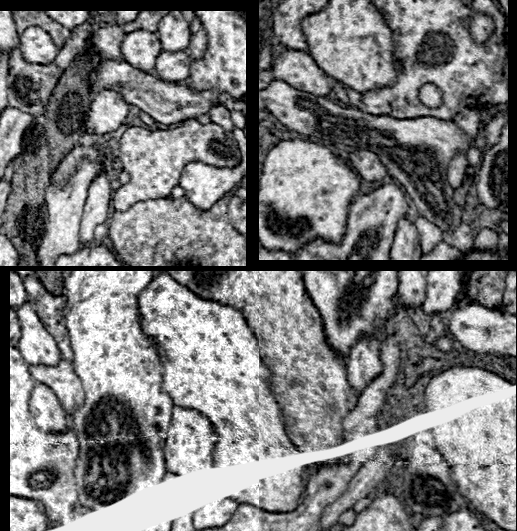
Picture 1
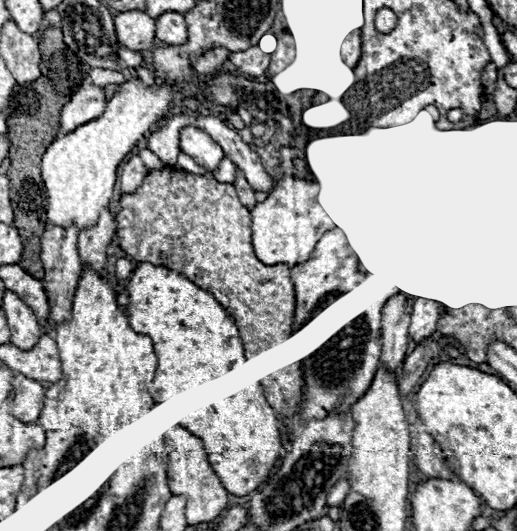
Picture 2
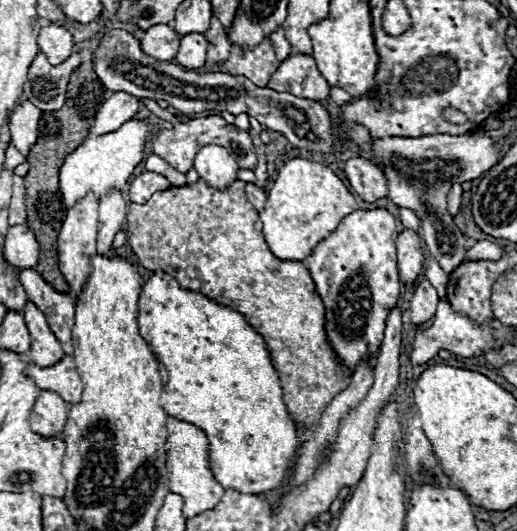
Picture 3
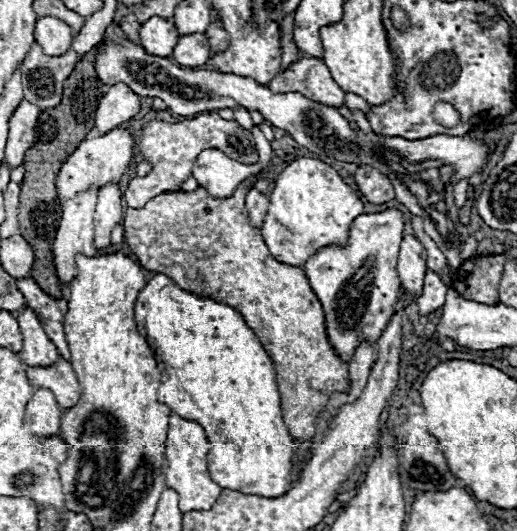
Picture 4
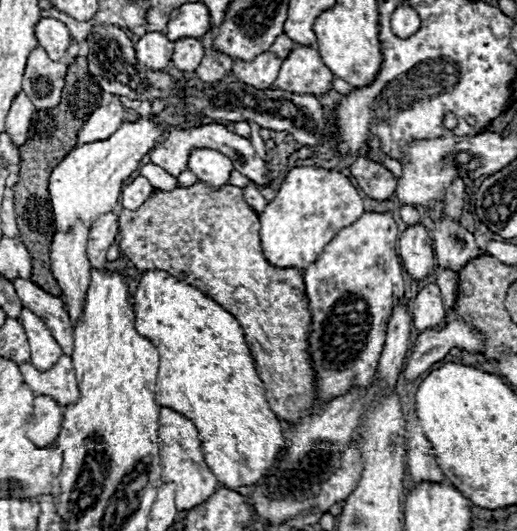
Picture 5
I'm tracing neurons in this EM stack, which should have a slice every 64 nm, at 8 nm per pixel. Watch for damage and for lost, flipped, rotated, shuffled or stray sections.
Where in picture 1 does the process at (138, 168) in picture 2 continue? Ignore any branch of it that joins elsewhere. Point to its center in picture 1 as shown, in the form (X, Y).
(154, 159)

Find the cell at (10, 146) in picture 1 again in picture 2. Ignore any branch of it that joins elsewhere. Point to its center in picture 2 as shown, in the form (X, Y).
(3, 83)

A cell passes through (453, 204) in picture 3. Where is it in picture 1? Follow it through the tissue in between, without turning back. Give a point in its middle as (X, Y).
(456, 171)

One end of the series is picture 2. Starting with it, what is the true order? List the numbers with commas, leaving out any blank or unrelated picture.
2, 5, 3, 4, 1

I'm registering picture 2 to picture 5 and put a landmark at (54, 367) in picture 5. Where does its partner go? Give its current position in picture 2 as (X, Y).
(38, 351)

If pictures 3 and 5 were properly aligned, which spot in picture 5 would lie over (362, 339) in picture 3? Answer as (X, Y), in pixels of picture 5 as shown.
(360, 351)

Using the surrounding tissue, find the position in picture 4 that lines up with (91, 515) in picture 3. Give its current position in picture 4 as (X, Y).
(85, 516)

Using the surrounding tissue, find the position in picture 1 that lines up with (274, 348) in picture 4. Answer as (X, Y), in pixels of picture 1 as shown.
(265, 352)

